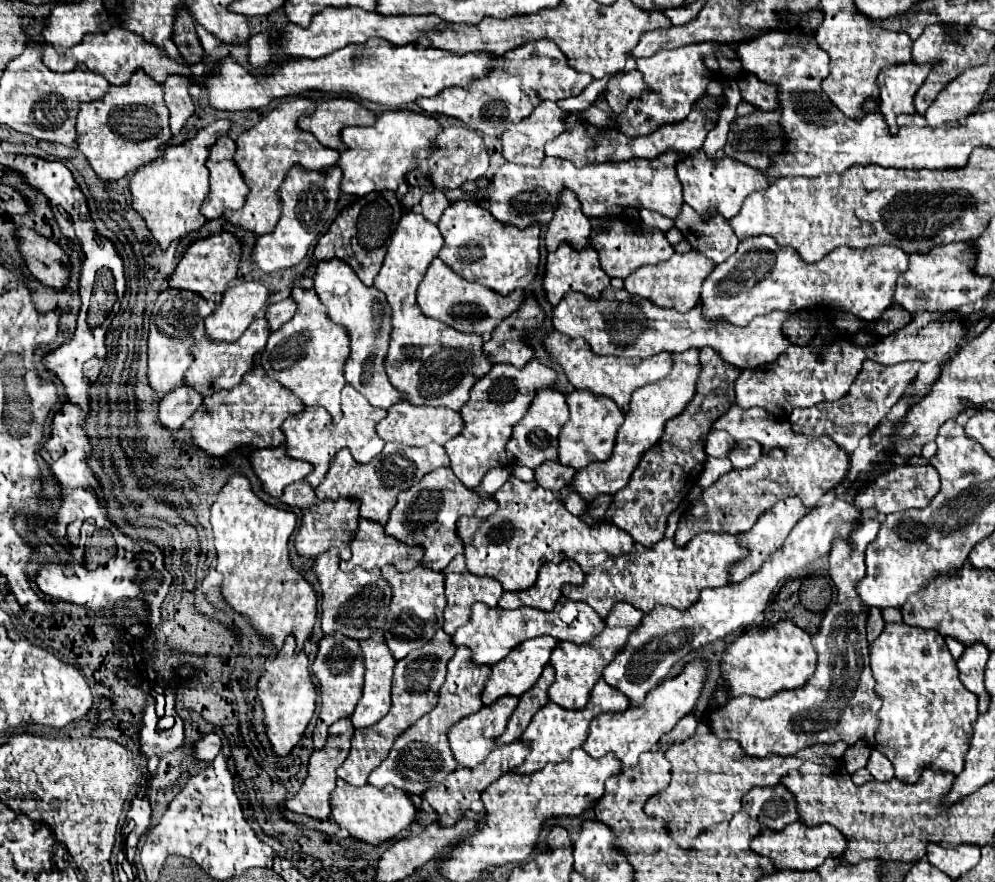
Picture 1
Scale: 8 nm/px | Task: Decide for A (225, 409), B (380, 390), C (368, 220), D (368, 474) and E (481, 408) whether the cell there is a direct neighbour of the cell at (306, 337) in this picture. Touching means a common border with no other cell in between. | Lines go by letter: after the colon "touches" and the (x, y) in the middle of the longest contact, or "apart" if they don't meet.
A: touches (281, 385)
B: touches (339, 326)
C: touches (303, 287)
D: apart
E: apart

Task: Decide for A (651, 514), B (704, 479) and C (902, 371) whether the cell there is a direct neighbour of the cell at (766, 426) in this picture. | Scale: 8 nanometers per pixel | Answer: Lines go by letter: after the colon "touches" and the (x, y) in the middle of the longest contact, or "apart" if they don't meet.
A: touches (720, 416)
B: touches (717, 479)
C: touches (817, 437)

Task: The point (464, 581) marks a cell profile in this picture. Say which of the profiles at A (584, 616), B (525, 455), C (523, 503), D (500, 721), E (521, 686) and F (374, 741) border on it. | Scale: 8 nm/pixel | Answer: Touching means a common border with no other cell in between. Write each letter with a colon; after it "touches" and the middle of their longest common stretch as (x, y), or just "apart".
A: touches (470, 613)
B: apart
C: touches (468, 568)
D: apart
E: apart
F: touches (446, 632)

